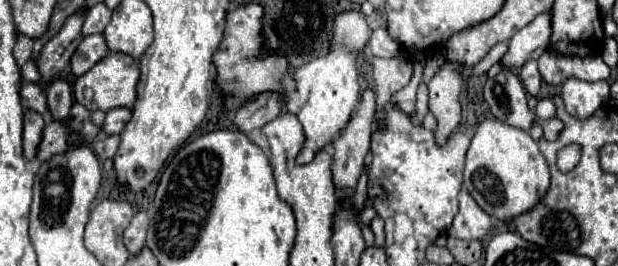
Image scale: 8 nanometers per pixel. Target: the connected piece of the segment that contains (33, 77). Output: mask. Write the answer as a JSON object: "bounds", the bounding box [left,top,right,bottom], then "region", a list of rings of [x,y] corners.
{"bounds":[22,61,40,83],"region":[[[28,61],[28,63],[22,65],[22,77],[30,83],[40,83],[40,73],[38,73],[34,61]]]}

